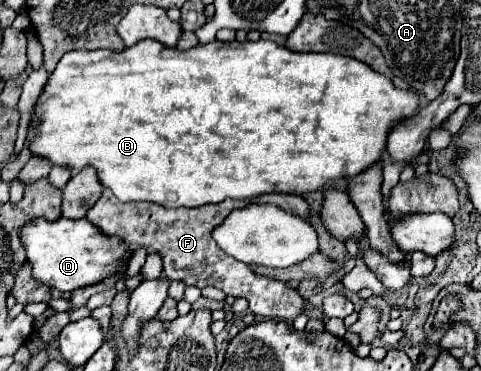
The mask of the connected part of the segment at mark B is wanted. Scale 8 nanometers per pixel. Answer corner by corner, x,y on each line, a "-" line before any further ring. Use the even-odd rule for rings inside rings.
142,40
142,42
138,42
138,44
134,44
134,46
130,46
130,48
126,48
124,52
110,52
110,50
74,50
74,52
66,52
64,56
62,56
62,60
58,62
58,66
56,66
56,70
50,74
50,78
48,78
48,82
46,82
46,86
44,86
44,92
42,92
42,96
38,98
38,104
36,104
36,112
34,112
34,122
38,122
38,136
34,138
34,142
30,144
30,150
32,150
32,154
36,154
36,156
42,156
42,158
48,158
52,164
56,164
56,166
68,166
68,168
72,168
72,170
82,170
84,166
94,166
96,170
98,170
98,178
100,178
100,182
104,184
104,186
108,186
112,192
114,192
114,196
118,198
118,200
122,200
122,202
136,202
136,200
146,200
146,202
156,202
156,204
160,204
160,206
164,206
164,208
180,208
180,206
186,206
186,208
194,208
194,206
202,206
202,204
216,204
216,202
224,202
226,198
232,198
232,200
252,200
252,198
258,198
258,196
262,196
262,194
296,194
296,196
304,196
304,194
310,194
310,192
318,192
318,190
324,190
330,182
334,182
334,180
346,180
346,178
354,178
354,176
358,176
360,172
364,172
366,168
370,168
370,166
374,166
376,162
384,162
384,158
386,158
386,138
388,138
388,134
390,134
390,130
396,126
396,124
400,124
400,122
404,122
404,120
408,120
408,118
412,118
414,114
418,112
418,94
416,92
412,92
412,90
400,90
400,88
396,88
394,84
392,84
392,80
390,78
386,78
384,74
378,74
378,72
374,72
368,64
364,64
364,62
360,62
360,60
354,60
354,58
348,58
348,56
340,56
340,54
298,54
298,52
292,52
292,50
288,50
286,46
278,46
276,42
270,42
270,40
258,40
258,42
250,42
250,40
246,40
246,42
238,42
238,40
234,40
234,42
220,42
220,40
214,40
214,42
210,42
210,44
198,44
198,46
194,46
192,50
186,50
186,52
180,52
180,50
176,50
176,48
168,48
168,46
164,46
164,44
160,44
160,42
154,42
154,40

